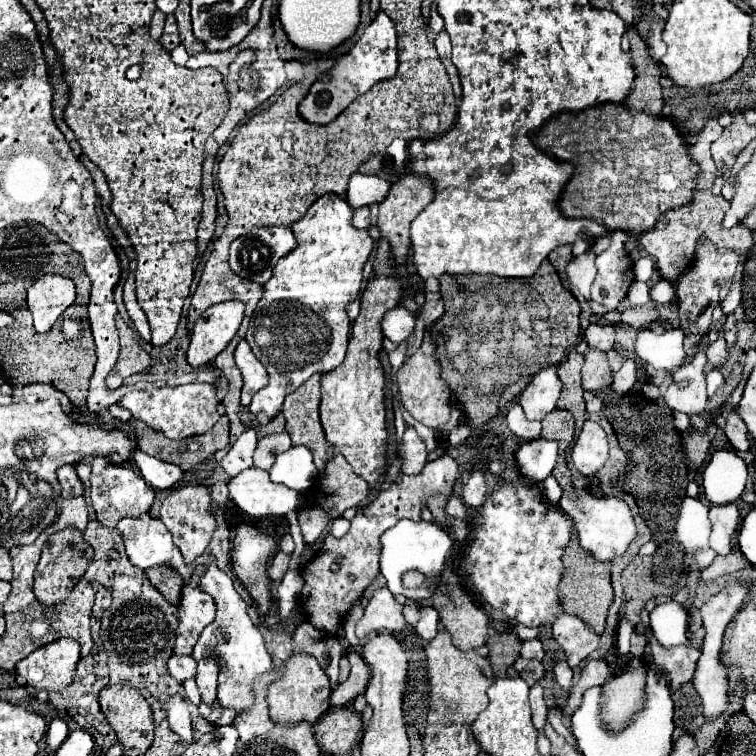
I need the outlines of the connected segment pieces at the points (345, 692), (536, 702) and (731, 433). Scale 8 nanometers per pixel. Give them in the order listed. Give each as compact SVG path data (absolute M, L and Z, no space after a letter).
M347 648L347 658L349 658L349 662L351 662L351 674L349 674L349 678L347 678L343 684L339 684L339 686L333 690L333 694L331 694L331 706L335 706L335 708L349 704L349 702L353 702L359 694L363 694L365 688L367 688L367 682L369 682L369 678L371 678L369 666L363 662L363 658L361 658L355 650Z
M539 684L531 686L529 702L531 702L531 710L533 710L533 724L535 724L537 732L543 732L545 722L547 722L547 706L545 706L545 700L543 700L543 688Z
M733 410L727 418L727 426L725 426L725 434L729 438L729 442L735 446L735 450L749 450L749 436L747 436L747 426L741 420L741 416Z

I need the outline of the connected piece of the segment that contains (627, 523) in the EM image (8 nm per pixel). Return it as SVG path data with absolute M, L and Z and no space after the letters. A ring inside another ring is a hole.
M573 488L569 494L563 494L559 506L571 516L579 544L599 562L611 562L615 556L621 556L637 534L631 510L619 498L595 498L583 488Z

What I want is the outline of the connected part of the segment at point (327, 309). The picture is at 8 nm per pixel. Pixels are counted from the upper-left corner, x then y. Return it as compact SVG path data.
M325 194L319 200L315 200L315 204L307 210L301 222L295 222L291 226L297 238L297 248L275 264L273 276L263 286L263 296L257 308L253 310L247 338L245 338L253 354L261 360L261 364L269 372L269 384L261 388L249 404L249 410L255 416L265 414L267 418L275 418L281 412L281 406L287 394L295 392L307 378L311 378L317 372L319 374L331 372L345 358L351 328L345 308L357 296L357 290L363 280L365 260L369 258L373 250L371 236L363 230L357 230L351 224L351 218L353 218L353 208L345 204L345 198L337 194Z

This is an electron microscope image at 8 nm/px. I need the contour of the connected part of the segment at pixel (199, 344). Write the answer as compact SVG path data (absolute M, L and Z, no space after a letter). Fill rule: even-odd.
M237 300L219 302L209 306L195 322L191 332L191 344L187 350L187 362L193 368L211 364L219 352L233 340L243 320L243 304Z

